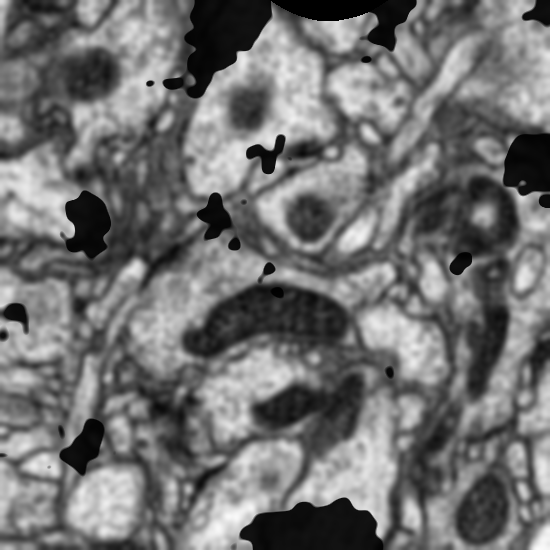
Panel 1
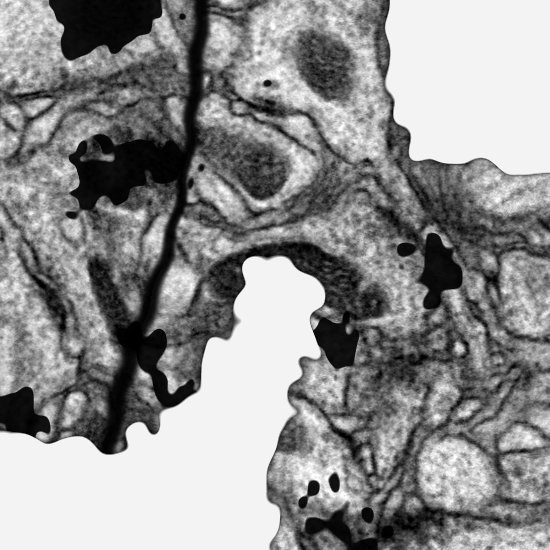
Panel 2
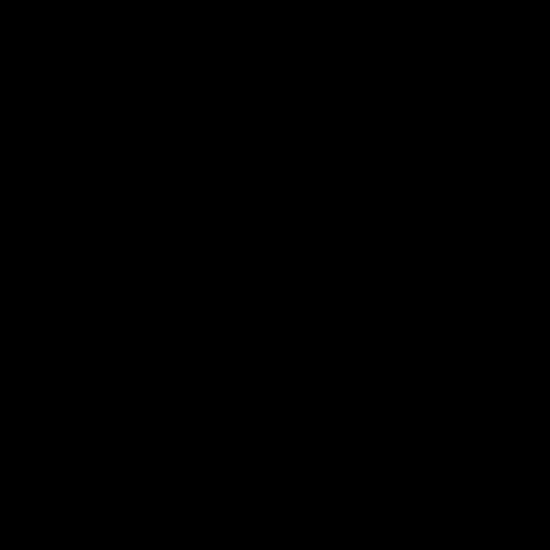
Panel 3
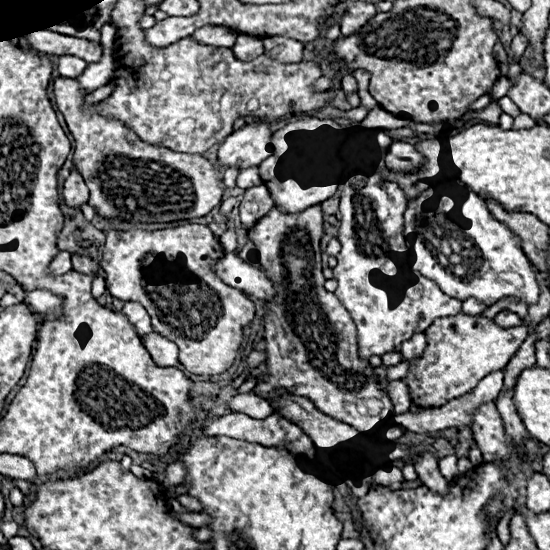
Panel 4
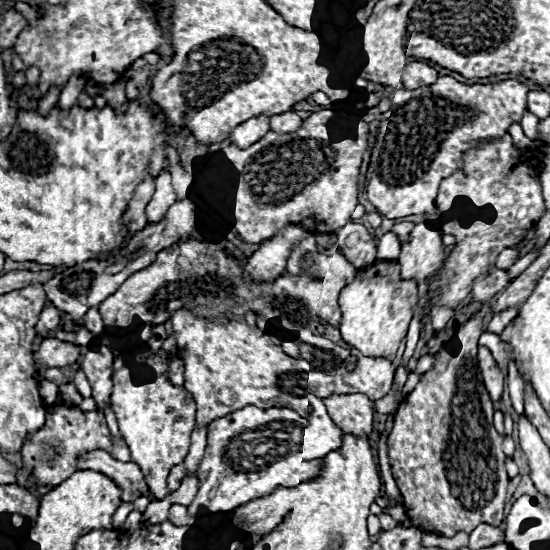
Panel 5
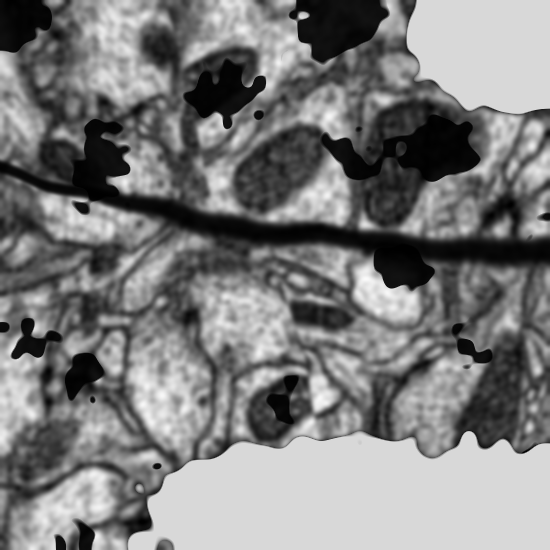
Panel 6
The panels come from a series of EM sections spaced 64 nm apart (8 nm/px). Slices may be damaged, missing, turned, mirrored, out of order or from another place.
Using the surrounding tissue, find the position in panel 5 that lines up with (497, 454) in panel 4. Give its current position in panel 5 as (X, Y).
(53, 434)

